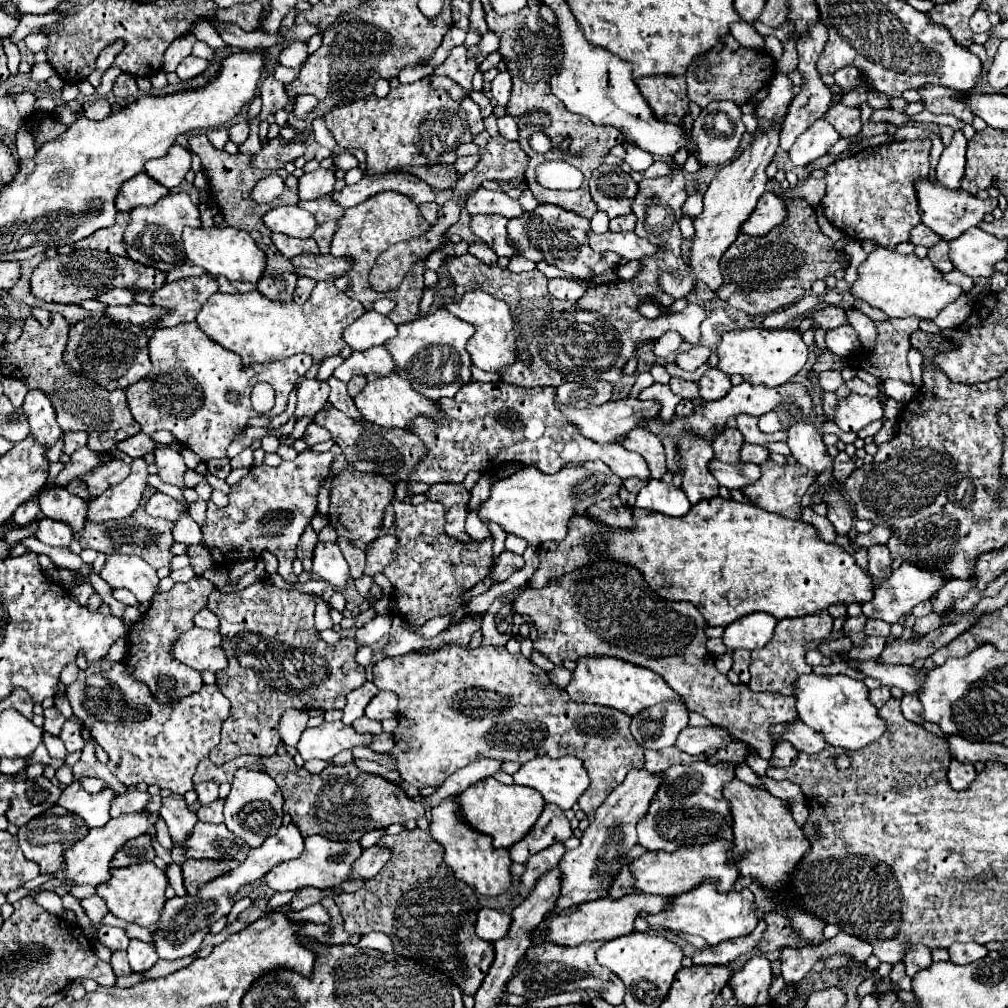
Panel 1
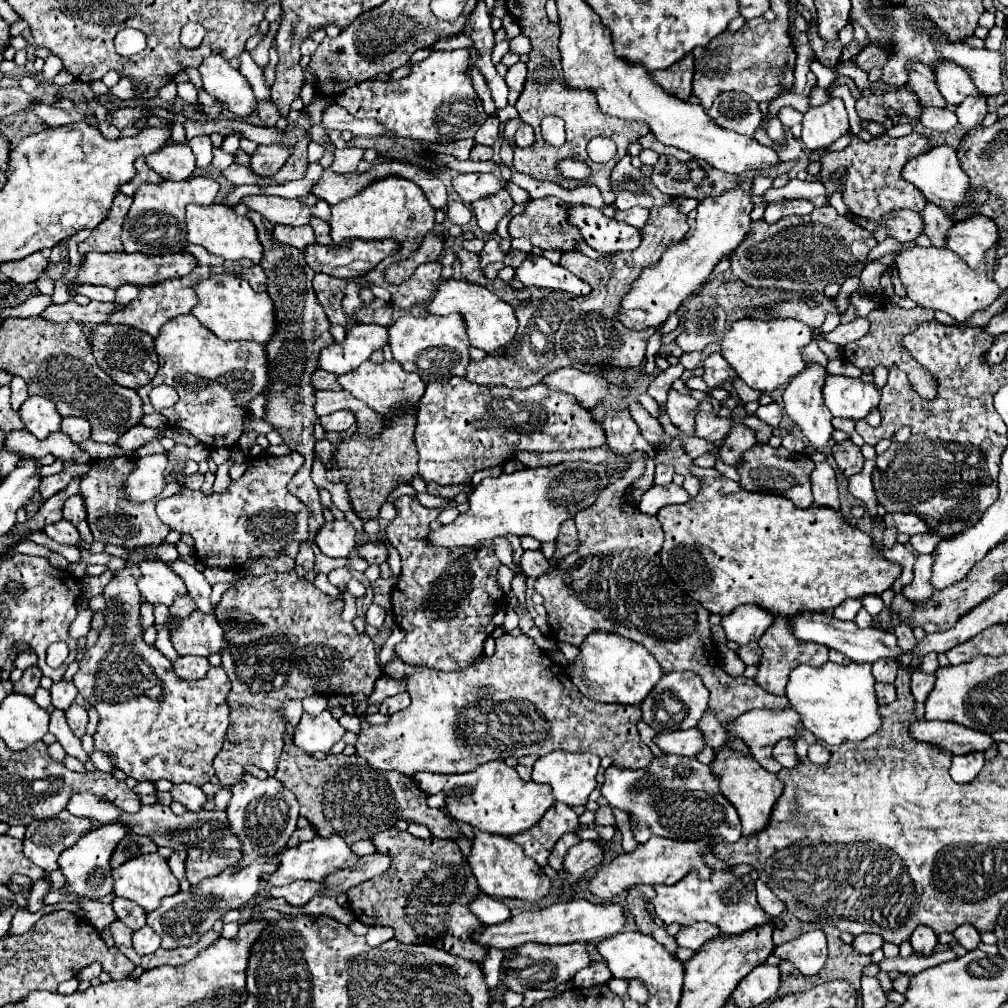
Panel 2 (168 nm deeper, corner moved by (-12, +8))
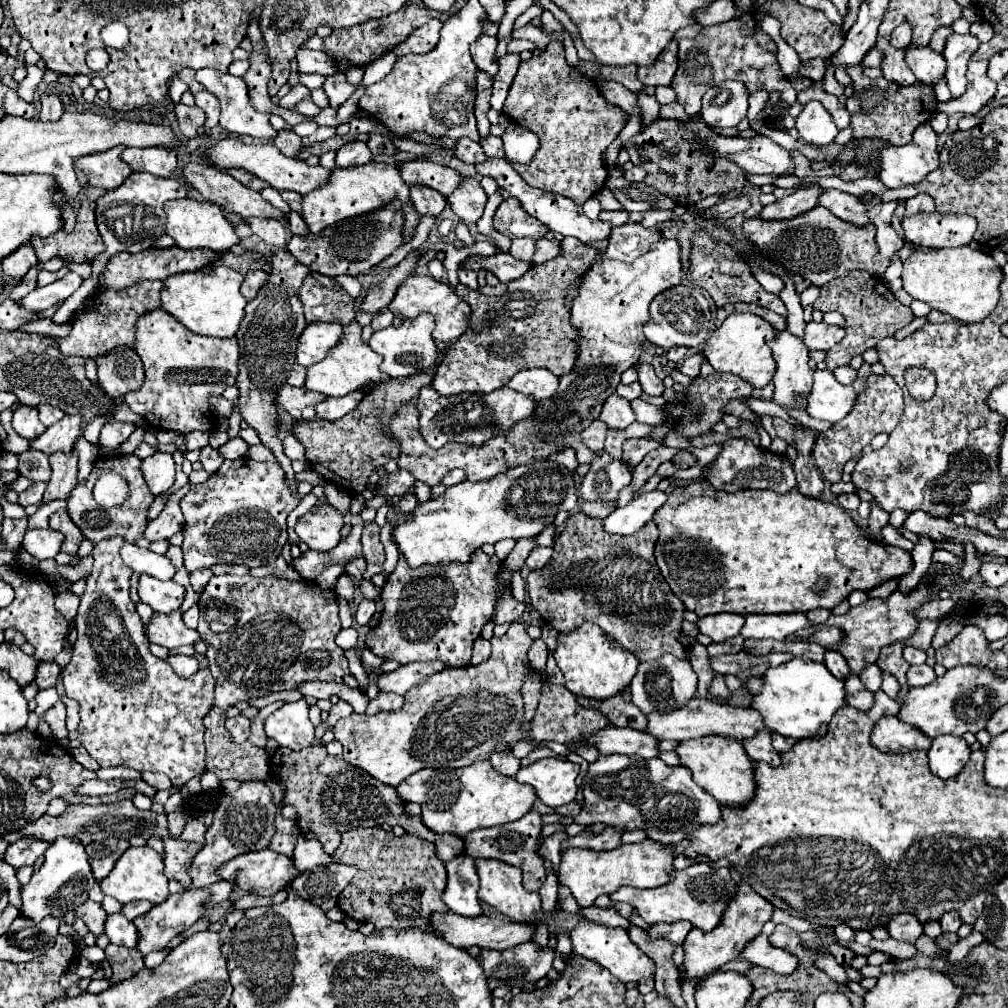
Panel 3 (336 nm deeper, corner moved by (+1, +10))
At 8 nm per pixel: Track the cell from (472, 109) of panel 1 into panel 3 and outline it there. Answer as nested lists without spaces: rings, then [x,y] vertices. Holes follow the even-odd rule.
[[[487,136],[485,140],[481,140],[483,144],[483,150],[489,158],[505,158],[505,152],[503,152],[503,142],[501,138],[495,138],[495,136]]]

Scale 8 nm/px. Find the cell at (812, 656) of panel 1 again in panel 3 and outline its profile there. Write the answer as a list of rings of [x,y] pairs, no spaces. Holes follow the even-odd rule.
[[[825,652],[825,666],[829,668],[829,672],[839,678],[839,680],[847,680],[851,676],[849,672],[849,666],[845,662],[845,658],[839,654],[839,652]]]

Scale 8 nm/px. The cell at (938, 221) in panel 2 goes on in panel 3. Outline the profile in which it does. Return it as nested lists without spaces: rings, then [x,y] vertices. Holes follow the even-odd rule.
[[[917,194],[917,196],[909,198],[909,200],[905,200],[905,208],[907,208],[905,216],[913,216],[917,212],[931,212],[931,210],[935,210],[935,202],[927,194]]]

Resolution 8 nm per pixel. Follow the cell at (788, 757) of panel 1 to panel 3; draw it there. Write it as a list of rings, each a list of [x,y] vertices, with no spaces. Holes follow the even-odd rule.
[[[767,728],[759,730],[757,736],[753,736],[753,740],[745,740],[743,748],[747,750],[747,756],[751,760],[761,760],[761,762],[767,762],[769,766],[781,764],[779,754],[771,746],[771,734],[767,732]]]

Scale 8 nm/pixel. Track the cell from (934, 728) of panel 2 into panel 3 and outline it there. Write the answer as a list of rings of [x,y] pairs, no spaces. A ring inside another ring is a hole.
[[[883,716],[875,722],[871,732],[871,746],[881,752],[911,752],[911,750],[929,750],[931,738],[923,736],[917,728],[907,726],[897,716]]]

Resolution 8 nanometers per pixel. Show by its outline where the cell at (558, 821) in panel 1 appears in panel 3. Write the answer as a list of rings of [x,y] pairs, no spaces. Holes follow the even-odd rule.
[[[535,810],[527,812],[523,818],[517,822],[505,824],[505,826],[495,826],[495,828],[481,828],[473,830],[465,836],[465,854],[471,858],[491,858],[491,860],[501,860],[505,864],[517,866],[523,872],[523,886],[529,892],[539,892],[539,888],[545,882],[545,868],[543,860],[537,854],[537,840],[541,834],[541,814]]]

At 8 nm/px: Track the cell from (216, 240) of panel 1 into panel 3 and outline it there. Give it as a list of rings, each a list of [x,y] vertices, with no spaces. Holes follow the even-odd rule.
[[[179,198],[179,200],[169,200],[163,206],[167,214],[167,224],[165,224],[165,234],[169,234],[175,244],[183,250],[195,250],[195,248],[209,248],[215,252],[223,252],[235,244],[239,244],[239,238],[235,234],[235,228],[225,220],[223,210],[217,204],[205,202],[205,200],[195,200],[195,198]]]

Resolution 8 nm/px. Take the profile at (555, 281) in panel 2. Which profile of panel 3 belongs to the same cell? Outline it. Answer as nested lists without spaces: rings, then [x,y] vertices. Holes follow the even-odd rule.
[[[495,254],[491,258],[483,258],[483,256],[469,256],[461,262],[463,270],[485,270],[485,272],[493,272],[501,282],[511,282],[521,278],[527,270],[529,270],[529,262],[521,262],[517,258],[513,258],[511,254]]]

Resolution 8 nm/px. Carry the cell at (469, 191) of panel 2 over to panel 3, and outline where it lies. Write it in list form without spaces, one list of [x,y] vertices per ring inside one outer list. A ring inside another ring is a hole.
[[[411,160],[399,164],[399,174],[407,186],[427,186],[449,196],[459,186],[459,172],[431,160]]]

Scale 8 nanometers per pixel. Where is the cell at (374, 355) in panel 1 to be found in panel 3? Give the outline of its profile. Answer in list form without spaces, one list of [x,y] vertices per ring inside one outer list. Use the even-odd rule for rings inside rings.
[[[329,322],[309,324],[299,336],[297,356],[295,356],[297,364],[301,366],[317,364],[341,340],[341,336],[343,336],[341,324],[329,324]]]

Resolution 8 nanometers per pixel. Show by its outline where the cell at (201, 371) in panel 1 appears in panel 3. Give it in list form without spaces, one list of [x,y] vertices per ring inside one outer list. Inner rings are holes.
[[[159,308],[137,320],[133,350],[143,362],[145,382],[141,390],[125,396],[129,408],[157,430],[175,430],[179,434],[213,430],[209,396],[223,394],[227,386],[235,384],[239,360],[237,338],[199,336]]]

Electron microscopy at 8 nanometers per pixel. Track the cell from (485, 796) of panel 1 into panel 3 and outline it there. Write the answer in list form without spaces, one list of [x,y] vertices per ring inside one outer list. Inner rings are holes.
[[[475,762],[461,770],[419,770],[411,774],[399,788],[397,794],[405,802],[421,804],[421,820],[435,834],[467,836],[477,828],[501,826],[525,816],[533,802],[535,790],[519,784],[515,778],[507,778],[493,770],[489,762]]]

